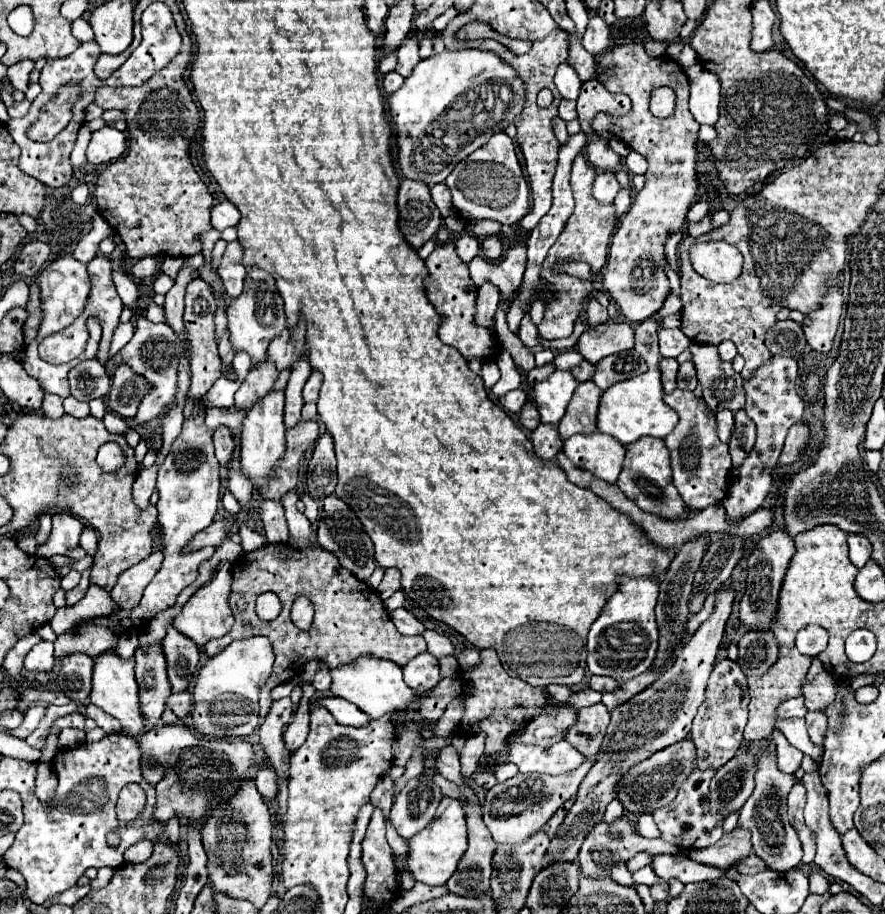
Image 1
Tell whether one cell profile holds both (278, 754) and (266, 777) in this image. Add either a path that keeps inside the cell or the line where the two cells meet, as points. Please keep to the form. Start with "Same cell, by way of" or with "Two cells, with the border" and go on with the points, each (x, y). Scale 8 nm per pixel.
Two cells, with the border (270, 765), (272, 768), (274, 768), (275, 773), (277, 773), (278, 775), (278, 793), (276, 796), (276, 800)

